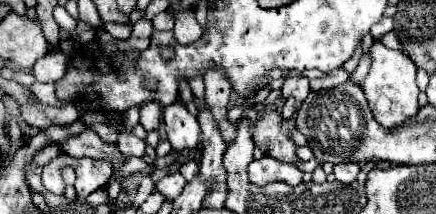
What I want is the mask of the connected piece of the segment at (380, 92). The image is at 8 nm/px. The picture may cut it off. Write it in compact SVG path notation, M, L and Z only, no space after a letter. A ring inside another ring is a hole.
M381 41L373 43L369 55L371 55L371 69L369 69L369 75L365 77L361 89L365 91L365 97L369 101L369 107L375 115L375 119L383 127L395 127L401 121L405 121L407 117L415 115L419 109L419 105L417 105L419 87L415 83L417 67L403 51L387 49Z

